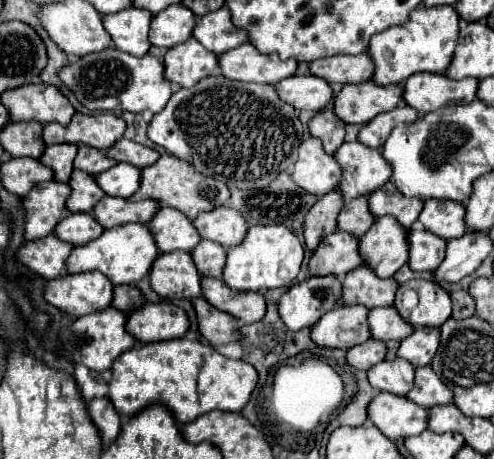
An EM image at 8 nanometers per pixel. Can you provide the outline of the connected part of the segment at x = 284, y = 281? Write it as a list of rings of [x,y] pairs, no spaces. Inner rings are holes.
[[[255,225],[249,229],[241,245],[227,249],[223,281],[235,291],[265,291],[289,287],[303,263],[303,245],[299,237],[285,225]]]

